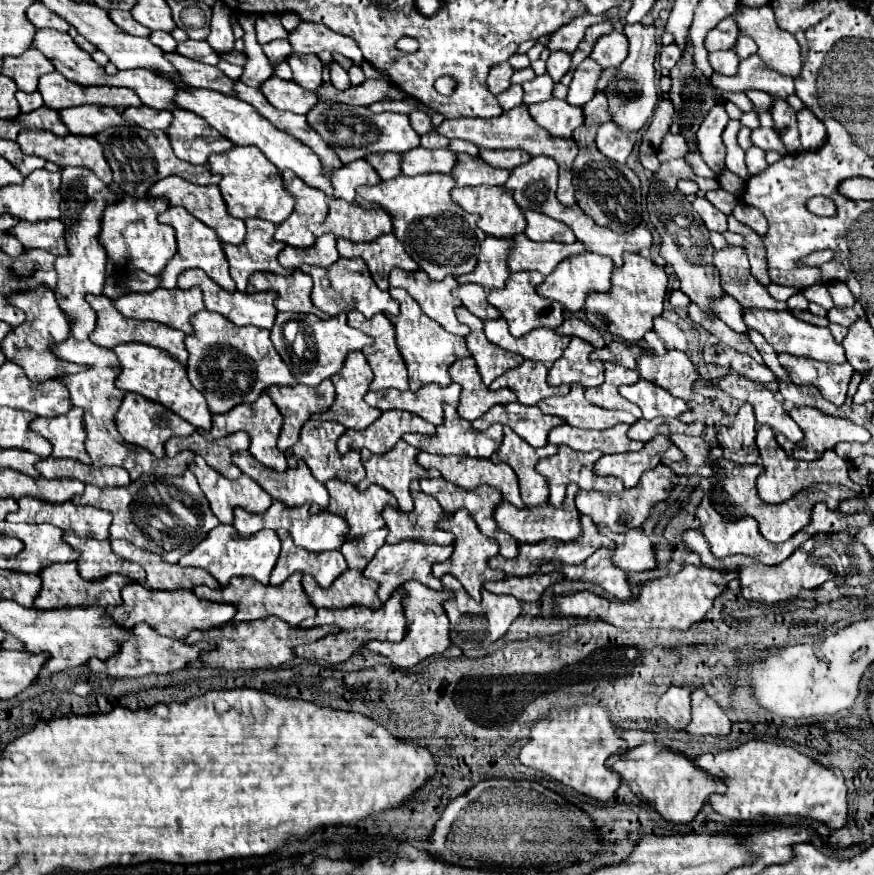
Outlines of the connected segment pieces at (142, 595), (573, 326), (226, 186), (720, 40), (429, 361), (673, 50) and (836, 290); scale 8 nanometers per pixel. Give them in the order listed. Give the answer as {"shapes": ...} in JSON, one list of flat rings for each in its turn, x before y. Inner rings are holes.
{"shapes":[[[132,584,122,589,122,606,106,608,108,614,124,628,134,628,140,622,150,624,160,634,168,638,186,638,192,630,208,630,220,624,226,624,234,618,234,604,216,604,208,600,200,600,192,590,172,590,172,592,152,592,140,584]],[[576,316,566,318,564,324,556,328,556,332,566,334,566,336,578,336,578,338,590,342,594,348,604,348,604,346,606,346,606,342,604,342,604,338,600,336,600,332,598,332,596,328,592,328,590,324,582,322,582,320,576,318]],[[234,146,232,150,226,153,213,154,208,159,208,167,213,174,222,176,218,186,226,195,222,197,226,202,230,216,242,218,242,220,258,216,258,218,270,220,274,224,280,224,294,210,294,200,284,190,282,176,278,172,278,168,256,146,242,146,242,148],[229,194,234,194,234,196]],[[728,16,712,30,712,34,706,36,706,50,708,52,730,50,736,46,736,38,738,38,738,28,734,16]],[[390,288,388,292,400,304,400,314,398,316,390,316,390,322,396,328,396,346,398,346,400,354,402,354,404,362,406,362,406,368,408,368,410,390,416,392,418,388,422,388,424,384,430,384,430,382,436,382,440,386,448,386,452,382,450,374,448,374,448,368,456,360,470,356,470,352,466,352,464,338,454,336,454,334,446,332,444,328,440,328,438,322,434,322,432,318,428,318,420,310,418,302,412,296,408,296,406,290]],[[674,44,660,48,660,60,658,62,664,70,670,70,678,60,680,60,680,50]],[[840,282,828,284,828,292,830,292,836,308,848,308,848,306,854,306,854,302,856,302,846,284,840,284]]]}

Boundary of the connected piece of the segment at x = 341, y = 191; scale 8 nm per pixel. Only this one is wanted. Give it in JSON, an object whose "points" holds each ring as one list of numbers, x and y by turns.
{"points":[[356,160,348,166,342,166,340,172,332,174,332,188,334,188,334,198,344,198,348,202,356,200,356,188,366,184,374,186,380,182,376,172,372,172,372,166,366,160]]}

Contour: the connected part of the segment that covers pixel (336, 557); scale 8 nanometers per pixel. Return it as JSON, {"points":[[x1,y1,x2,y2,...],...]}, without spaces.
{"points":[[278,530,278,536,282,540,282,552,270,574,272,586,282,584,294,572,302,572,314,576,320,586,328,588,346,570,342,552,310,552,296,546,286,530]]}

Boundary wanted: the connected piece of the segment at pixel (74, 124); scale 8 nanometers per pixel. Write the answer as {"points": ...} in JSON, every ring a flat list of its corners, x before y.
{"points":[[94,104,64,108,64,110,60,110,60,120,76,136,94,136,96,132,102,132,104,128,108,128,108,125,118,126,124,120,132,122,115,108]]}

